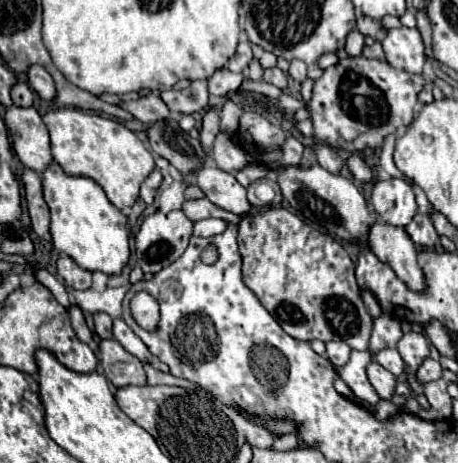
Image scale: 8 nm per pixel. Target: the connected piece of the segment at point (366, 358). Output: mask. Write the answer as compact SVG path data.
M352 350L352 356L348 360L348 364L344 364L340 368L340 376L342 380L354 390L356 398L358 400L366 400L368 404L378 404L380 402L380 396L376 394L374 386L368 382L368 376L366 376L366 366L372 362L372 352L370 350Z

